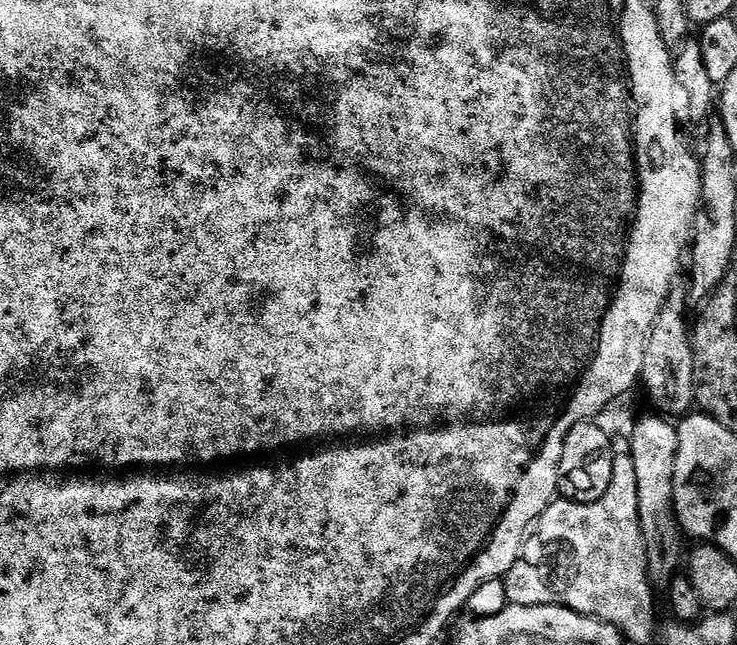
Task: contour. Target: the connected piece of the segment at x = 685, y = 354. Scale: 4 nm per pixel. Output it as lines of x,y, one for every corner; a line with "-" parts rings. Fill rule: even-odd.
673,287
666,298
662,310
652,327
650,338
646,342
646,354
642,362
640,380
642,388
648,391
653,409
672,418
680,418
693,411
696,404
696,375
694,374
694,354
692,353
692,334
688,304
690,292
687,287

